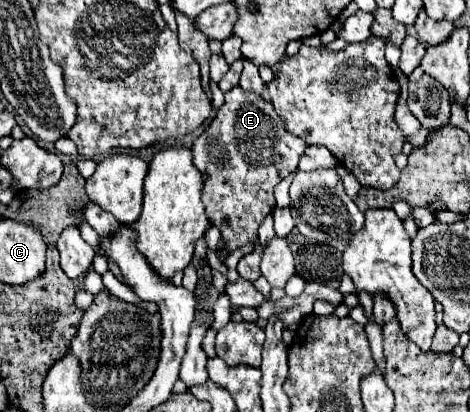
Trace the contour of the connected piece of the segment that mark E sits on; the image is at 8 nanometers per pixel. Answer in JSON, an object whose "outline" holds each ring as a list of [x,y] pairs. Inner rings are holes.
{"outline":[[[235,86],[225,92],[223,106],[193,142],[193,162],[205,174],[201,200],[211,226],[219,228],[223,252],[231,254],[245,244],[257,242],[261,222],[275,210],[273,188],[293,170],[307,144],[289,134],[285,120],[263,96]]]}

